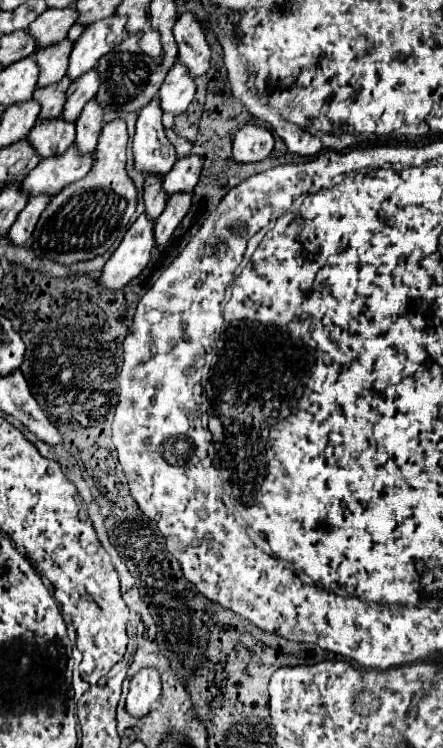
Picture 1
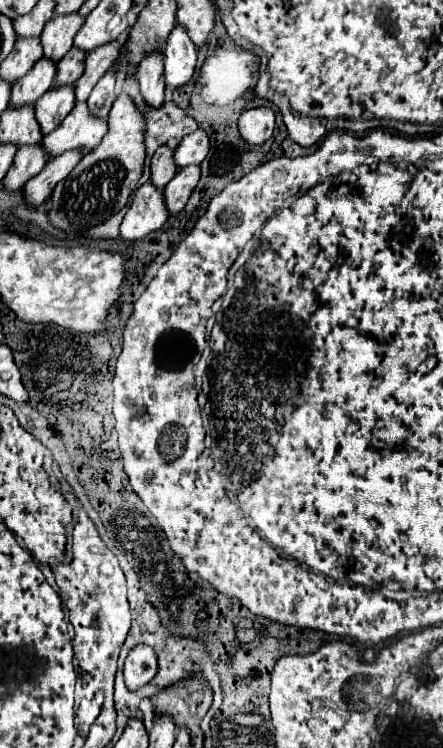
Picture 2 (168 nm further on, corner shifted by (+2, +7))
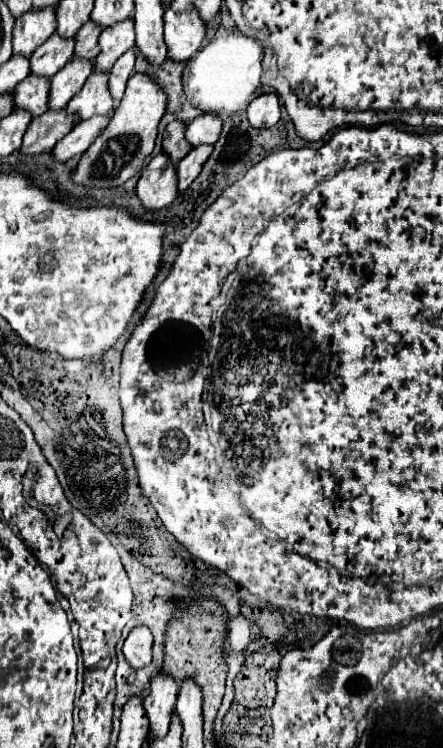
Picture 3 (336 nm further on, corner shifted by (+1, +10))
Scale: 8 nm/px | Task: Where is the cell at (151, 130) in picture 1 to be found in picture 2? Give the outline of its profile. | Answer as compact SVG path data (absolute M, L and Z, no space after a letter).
M152 53L146 59L142 59L138 67L138 81L144 103L152 109L162 107L166 83L164 83L164 67L160 53Z

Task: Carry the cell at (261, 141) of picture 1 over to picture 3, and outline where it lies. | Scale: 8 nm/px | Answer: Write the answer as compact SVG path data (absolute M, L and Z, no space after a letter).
M261 94L251 100L247 108L247 116L251 126L255 128L271 128L279 122L279 98L277 94Z

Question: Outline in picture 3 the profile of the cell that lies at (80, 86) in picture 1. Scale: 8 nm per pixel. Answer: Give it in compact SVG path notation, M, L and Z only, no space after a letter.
M127 18L119 24L113 24L111 28L103 28L101 38L99 38L99 46L101 46L101 52L95 58L95 68L109 70L123 52L127 52L129 48L135 46L133 20Z

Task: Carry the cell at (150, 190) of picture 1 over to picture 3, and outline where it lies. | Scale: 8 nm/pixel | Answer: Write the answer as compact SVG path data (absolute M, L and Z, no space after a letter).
M175 120L165 128L163 150L169 154L171 160L175 160L175 164L183 156L187 156L187 152L191 150L191 144L187 144L187 138L185 138L185 122Z

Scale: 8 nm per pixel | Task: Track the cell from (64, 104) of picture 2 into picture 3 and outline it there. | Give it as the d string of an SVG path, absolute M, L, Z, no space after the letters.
M69 60L63 70L59 70L51 78L51 94L49 94L49 108L59 110L67 106L67 100L79 92L93 70L93 62L89 60Z

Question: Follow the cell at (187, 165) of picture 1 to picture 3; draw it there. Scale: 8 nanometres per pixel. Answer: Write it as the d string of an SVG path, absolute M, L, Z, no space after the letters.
M207 112L207 114L201 114L199 118L195 118L189 124L185 134L187 134L187 140L193 146L199 146L199 144L215 144L219 140L221 126L223 126L223 120L217 114Z

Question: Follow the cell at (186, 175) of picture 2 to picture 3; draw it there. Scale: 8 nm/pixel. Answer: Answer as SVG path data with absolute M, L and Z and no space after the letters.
M199 144L199 148L193 148L179 164L177 164L177 176L179 176L179 192L185 192L189 184L199 176L205 160L213 152L213 144Z

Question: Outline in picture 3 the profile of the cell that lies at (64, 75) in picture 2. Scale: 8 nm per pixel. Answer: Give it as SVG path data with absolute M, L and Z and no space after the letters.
M89 20L87 24L83 24L83 28L79 28L79 32L75 36L77 44L75 44L75 54L73 56L95 60L95 56L99 54L99 44L97 44L99 34L101 34L101 30L95 22Z

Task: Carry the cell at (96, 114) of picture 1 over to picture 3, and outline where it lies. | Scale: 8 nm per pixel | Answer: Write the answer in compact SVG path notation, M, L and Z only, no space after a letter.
M135 48L127 50L123 56L119 56L119 60L115 62L115 66L109 72L109 90L111 90L111 96L115 100L121 100L123 94L125 94L125 84L127 84L127 80L131 76L137 54L139 52Z

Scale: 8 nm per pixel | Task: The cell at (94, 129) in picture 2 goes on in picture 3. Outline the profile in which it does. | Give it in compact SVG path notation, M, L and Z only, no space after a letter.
M93 68L81 92L77 92L67 104L67 112L77 114L79 120L87 120L95 114L109 114L113 110L113 100L107 84L109 72L99 72Z

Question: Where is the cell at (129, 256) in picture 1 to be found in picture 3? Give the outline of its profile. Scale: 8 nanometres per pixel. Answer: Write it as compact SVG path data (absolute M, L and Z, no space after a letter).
M161 152L141 172L137 182L137 196L145 208L159 210L169 206L177 194L177 168L169 162L169 156Z

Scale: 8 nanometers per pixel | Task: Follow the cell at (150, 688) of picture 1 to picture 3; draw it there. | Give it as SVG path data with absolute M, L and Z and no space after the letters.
M137 626L129 632L127 640L123 642L123 654L133 668L143 668L151 662L151 644L153 636L147 626Z

